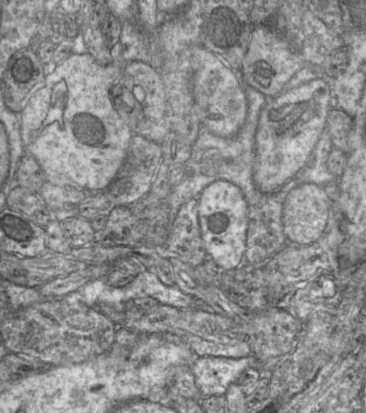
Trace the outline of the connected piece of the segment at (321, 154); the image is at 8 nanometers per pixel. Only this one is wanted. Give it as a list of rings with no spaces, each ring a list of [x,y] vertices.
[[[326,127],[319,136],[304,167],[295,176],[295,181],[297,183],[314,183],[320,186],[329,182],[337,182],[339,178],[330,173],[327,167],[327,159],[332,147],[331,137]]]

